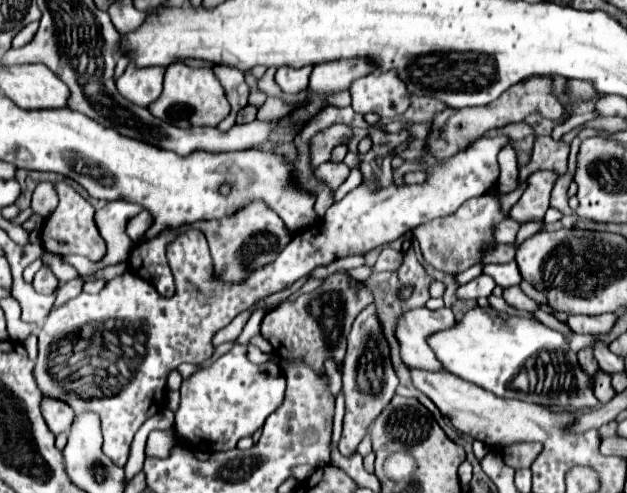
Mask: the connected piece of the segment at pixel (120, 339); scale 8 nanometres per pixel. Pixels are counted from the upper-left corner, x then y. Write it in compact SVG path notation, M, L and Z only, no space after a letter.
M506 136L480 138L440 166L430 168L424 184L392 184L378 190L364 184L358 186L340 202L332 204L318 224L298 232L276 262L262 266L246 280L234 284L214 274L214 264L202 232L180 232L168 246L168 262L176 262L176 294L172 298L162 298L150 282L132 278L132 274L126 272L108 282L96 296L82 292L50 310L38 334L40 352L34 374L40 392L62 398L76 414L82 410L98 412L104 436L102 452L122 468L138 428L164 408L168 374L182 362L202 364L208 360L214 352L212 338L218 330L228 326L242 310L250 308L260 298L290 288L316 266L326 266L346 256L366 254L428 220L452 214L468 198L486 194L498 182L500 170L496 156L506 142Z

